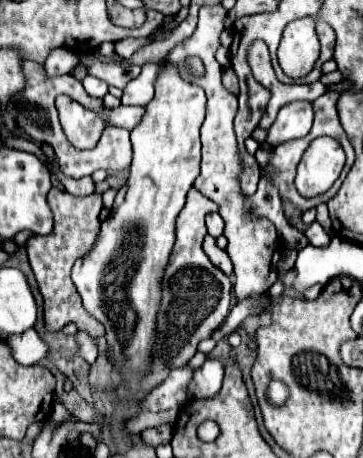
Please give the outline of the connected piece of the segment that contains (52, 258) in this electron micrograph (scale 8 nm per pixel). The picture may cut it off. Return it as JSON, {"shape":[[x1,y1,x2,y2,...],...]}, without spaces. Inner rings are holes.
{"shape":[[53,187,49,191,47,199,49,199,49,207,51,207,53,219,55,219,53,231,51,231,51,235,32,235,31,239,27,241,29,263,31,263,39,291,45,301,45,325,49,331,59,331,67,323,75,323,79,327,79,331,87,331,91,337,103,337,105,327,91,313,85,311,81,297,71,281,73,263,91,251,91,247,99,235,99,229,101,229,99,213,103,209,103,195,91,193,87,197,75,197,63,189]]}

